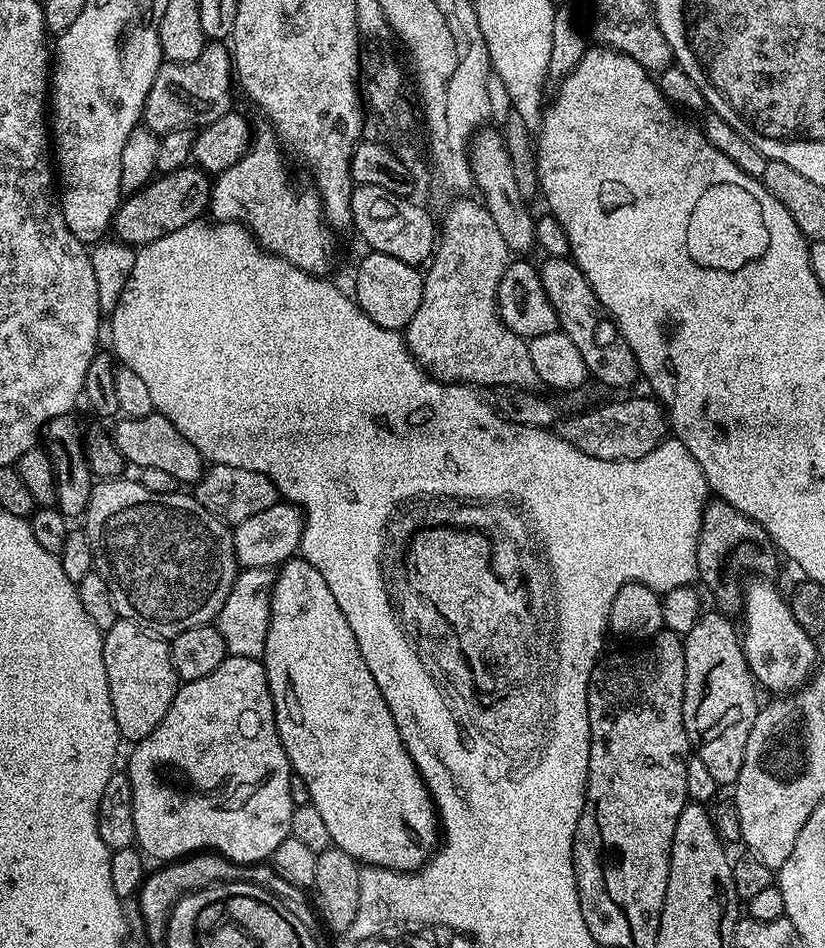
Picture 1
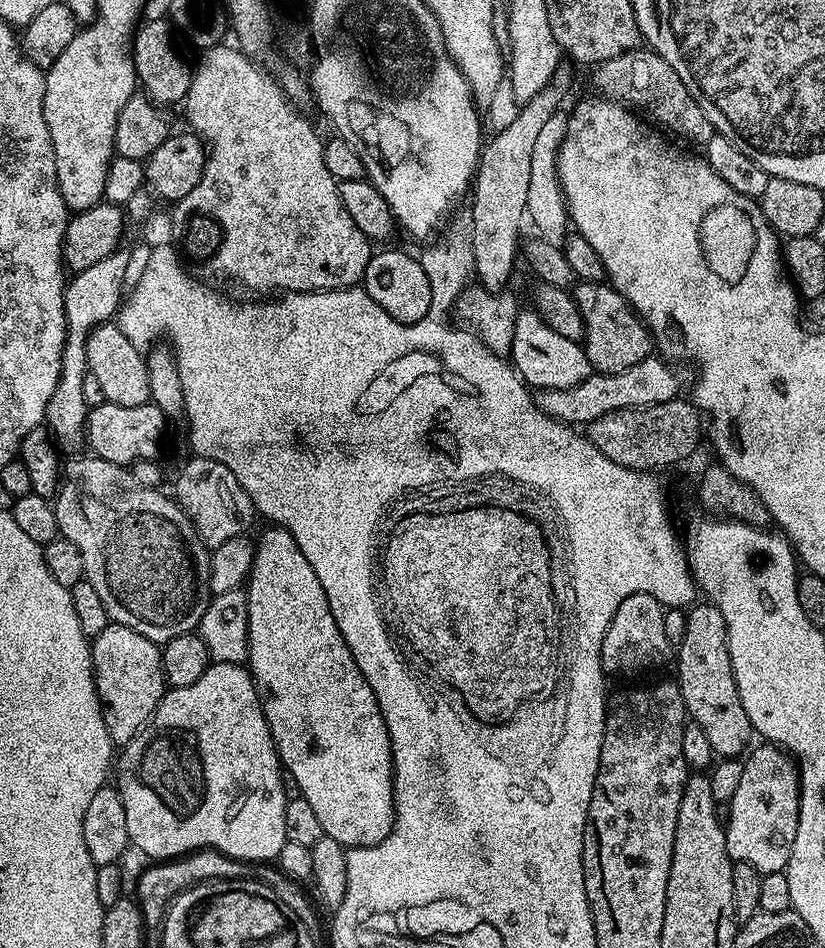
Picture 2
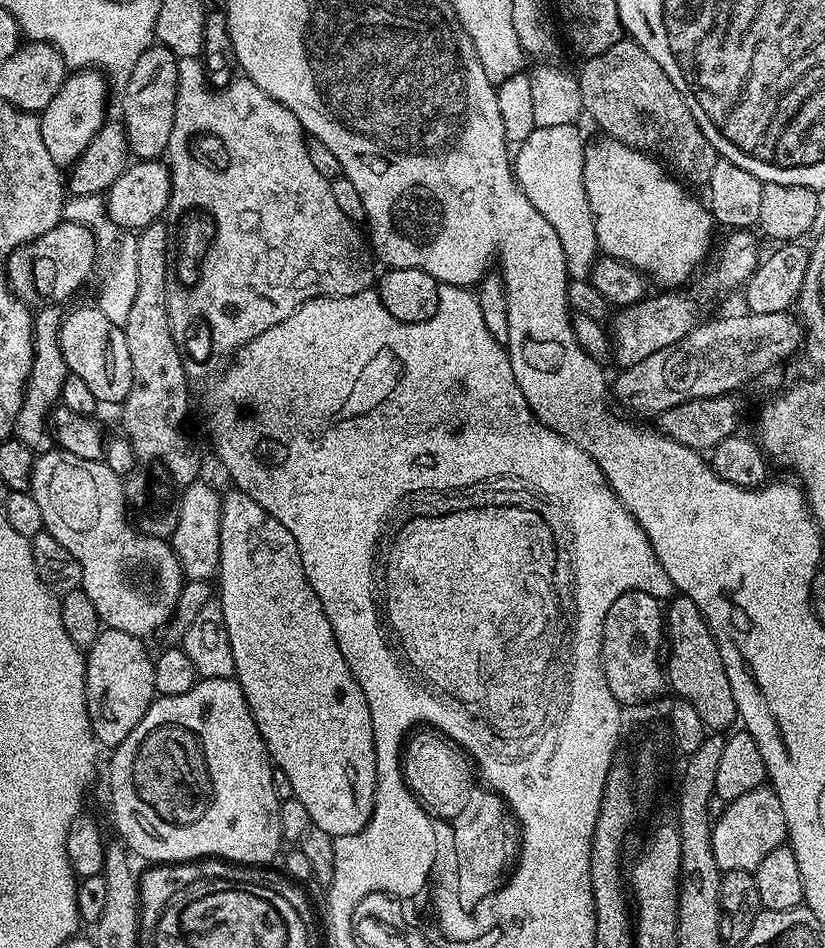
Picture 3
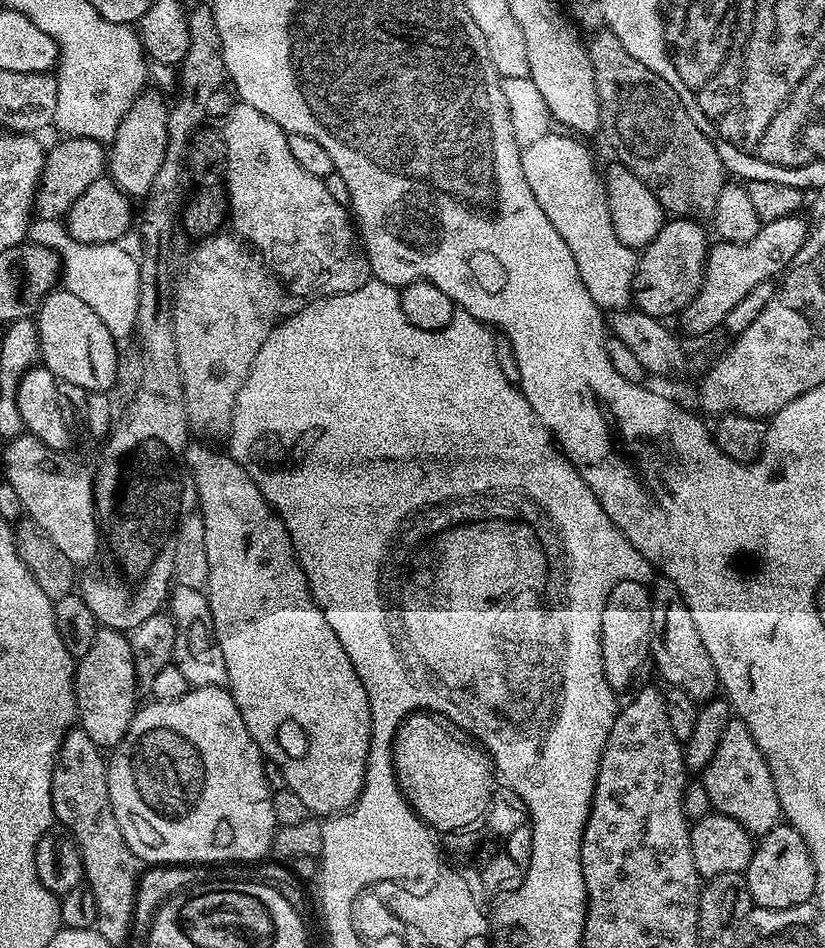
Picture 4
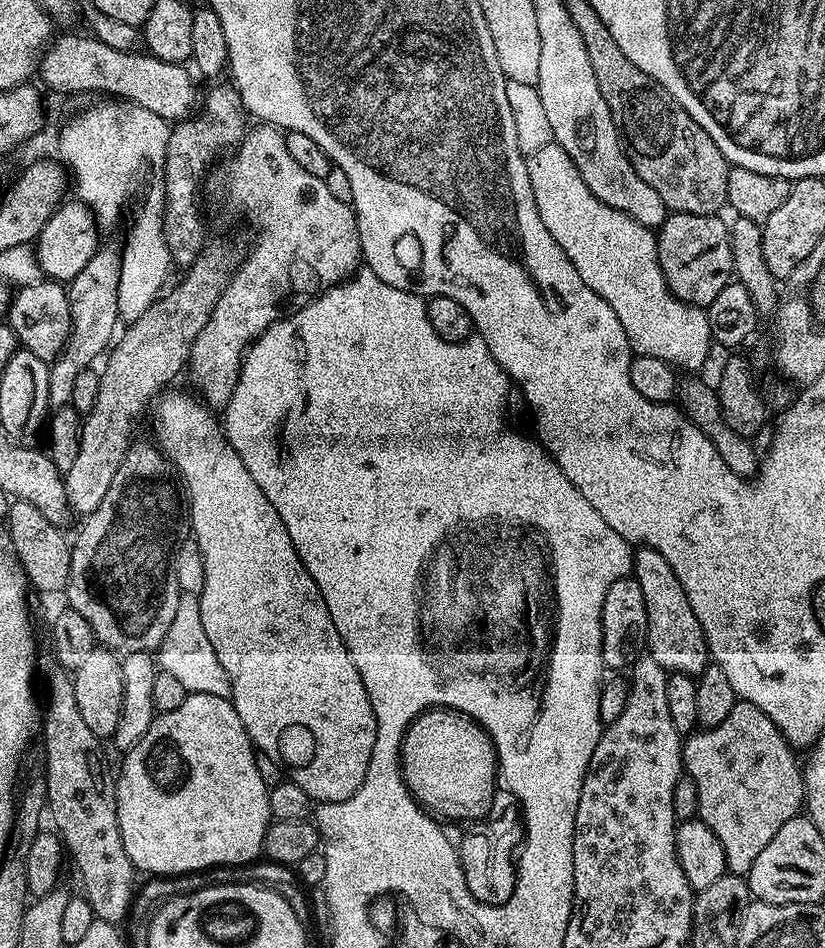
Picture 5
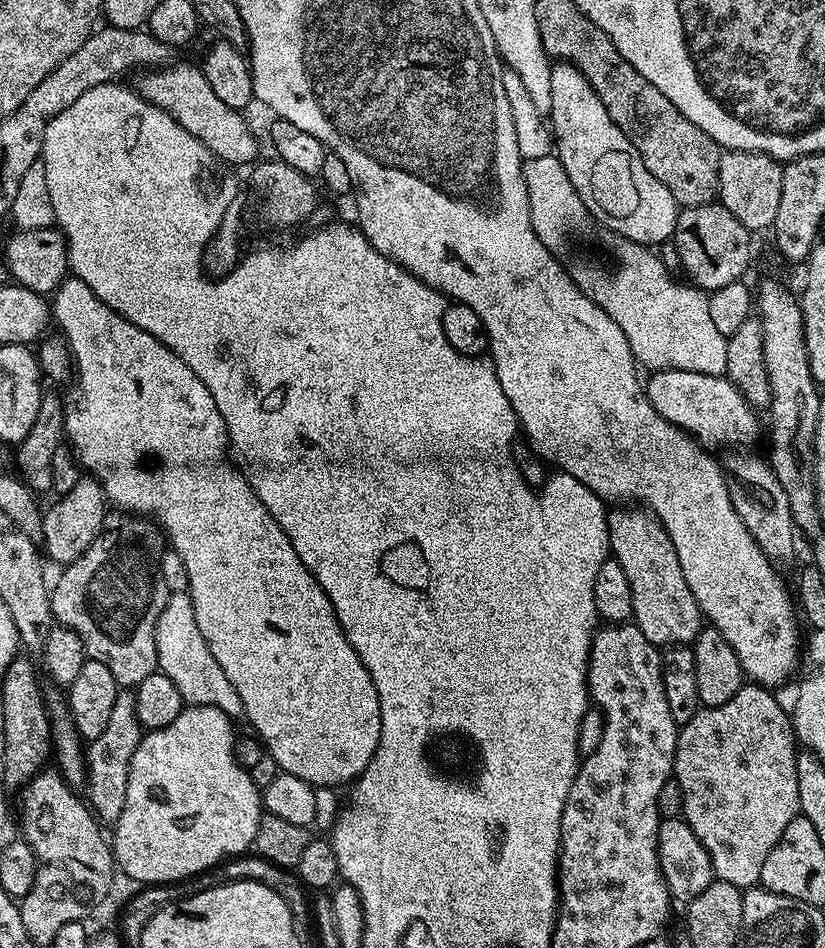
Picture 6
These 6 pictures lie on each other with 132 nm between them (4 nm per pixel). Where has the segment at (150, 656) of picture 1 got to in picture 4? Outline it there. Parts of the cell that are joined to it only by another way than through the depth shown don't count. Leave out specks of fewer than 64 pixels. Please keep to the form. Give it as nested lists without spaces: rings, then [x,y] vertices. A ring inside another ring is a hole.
[[[101,627],[94,646],[79,657],[76,664],[76,719],[86,738],[102,750],[116,748],[122,742],[130,722],[136,717],[138,701],[134,656],[130,654],[127,635],[113,628]]]

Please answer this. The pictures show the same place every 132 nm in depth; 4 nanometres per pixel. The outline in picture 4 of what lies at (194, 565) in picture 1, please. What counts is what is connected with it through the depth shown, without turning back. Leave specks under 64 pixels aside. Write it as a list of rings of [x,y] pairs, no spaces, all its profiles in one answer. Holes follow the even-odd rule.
[[[22,434],[7,441],[4,447],[4,476],[14,486],[27,519],[32,520],[70,558],[70,562],[83,566],[97,559],[100,534],[96,526],[96,494],[94,476],[80,464],[71,460],[71,455],[50,450],[38,438]]]

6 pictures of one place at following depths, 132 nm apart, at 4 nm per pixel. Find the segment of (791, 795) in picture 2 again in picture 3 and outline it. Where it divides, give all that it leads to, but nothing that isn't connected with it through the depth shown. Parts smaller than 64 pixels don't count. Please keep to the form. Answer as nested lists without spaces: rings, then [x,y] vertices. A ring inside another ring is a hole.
[[[770,786],[755,788],[738,798],[727,801],[725,813],[712,826],[714,862],[718,862],[721,873],[730,870],[746,870],[755,873],[756,867],[762,862],[762,858],[766,858],[766,854],[770,854],[770,850],[774,850],[787,840],[786,814],[782,814],[782,802],[778,802],[776,791]]]

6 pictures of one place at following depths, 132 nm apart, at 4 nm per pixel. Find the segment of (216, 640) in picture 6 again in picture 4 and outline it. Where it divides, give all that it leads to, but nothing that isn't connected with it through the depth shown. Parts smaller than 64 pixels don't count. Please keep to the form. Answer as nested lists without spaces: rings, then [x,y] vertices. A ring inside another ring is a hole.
[[[189,447],[186,453],[188,469],[196,479],[196,498],[199,515],[204,518],[206,526],[206,562],[210,562],[210,574],[206,585],[206,595],[210,614],[214,622],[214,634],[218,638],[218,646],[222,646],[222,658],[226,658],[226,674],[228,675],[227,689],[231,692],[238,710],[242,714],[242,722],[246,722],[246,730],[254,738],[267,759],[278,762],[282,774],[286,774],[288,786],[296,791],[298,798],[307,806],[309,813],[316,818],[327,818],[348,811],[356,803],[364,785],[364,775],[368,765],[368,751],[372,741],[372,719],[370,718],[370,698],[366,694],[366,686],[362,686],[362,678],[358,678],[358,670],[354,670],[354,662],[346,658],[346,650],[342,650],[342,642],[338,642],[338,634],[330,630],[330,622],[326,622],[326,614],[308,590],[308,576],[302,566],[296,561],[296,551],[292,545],[290,534],[286,526],[280,521],[275,508],[268,503],[268,499],[258,490],[254,478],[246,474],[246,470],[231,455],[223,451],[215,452],[215,447]]]

